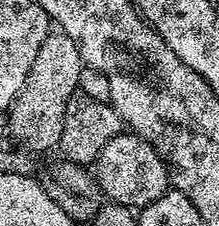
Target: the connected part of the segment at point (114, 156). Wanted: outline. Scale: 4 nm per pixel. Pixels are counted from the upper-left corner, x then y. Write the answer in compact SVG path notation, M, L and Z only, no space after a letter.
M133 132L120 133L104 146L96 163L96 177L98 187L111 203L131 208L160 200L172 186L172 174L165 160L154 151L152 144Z

